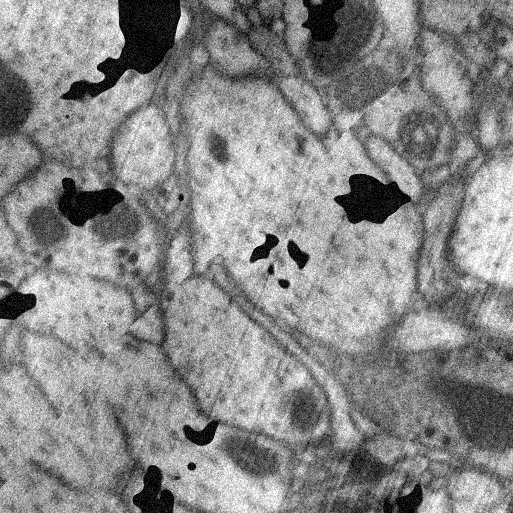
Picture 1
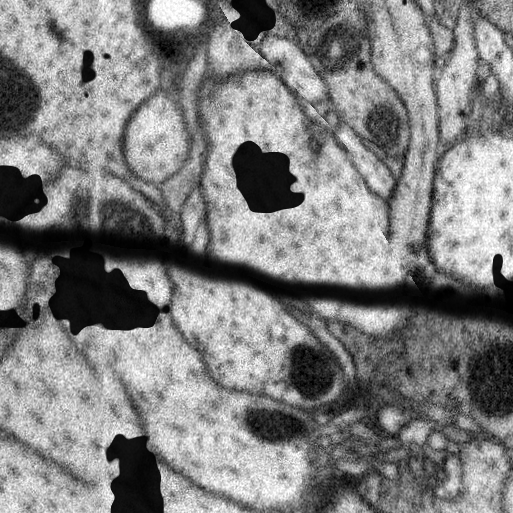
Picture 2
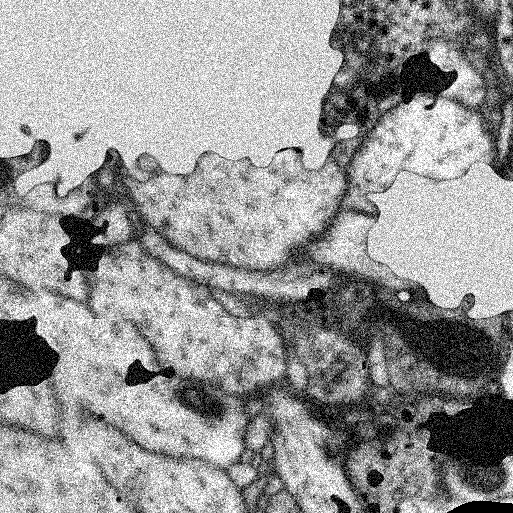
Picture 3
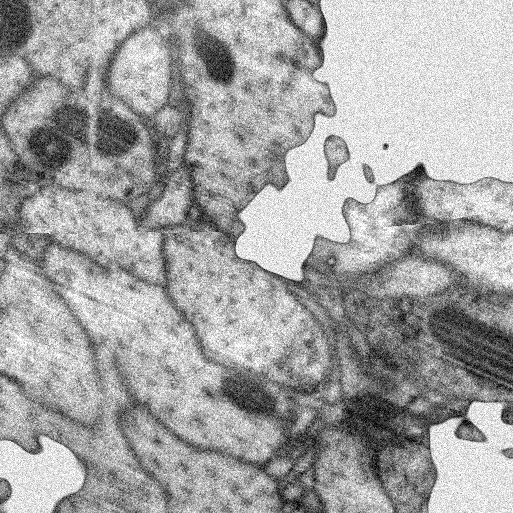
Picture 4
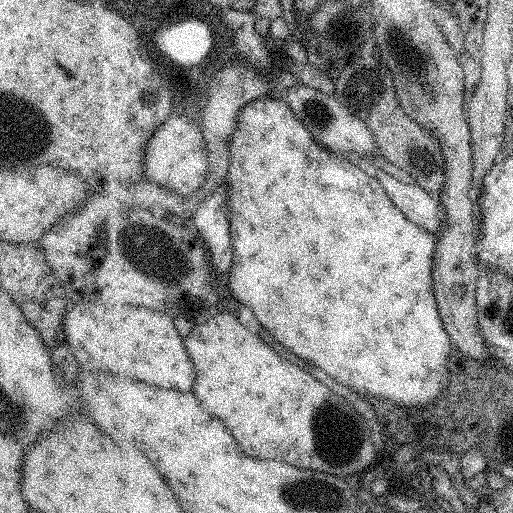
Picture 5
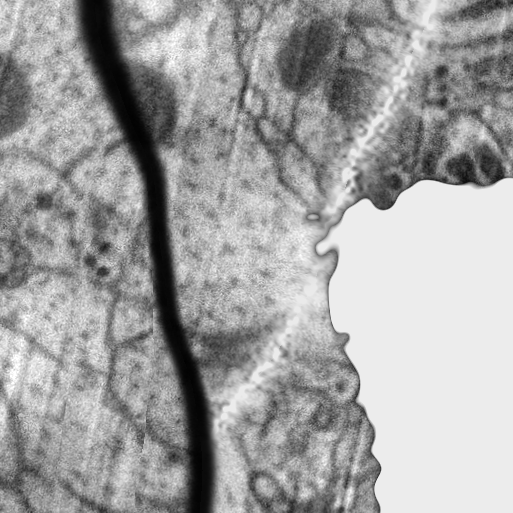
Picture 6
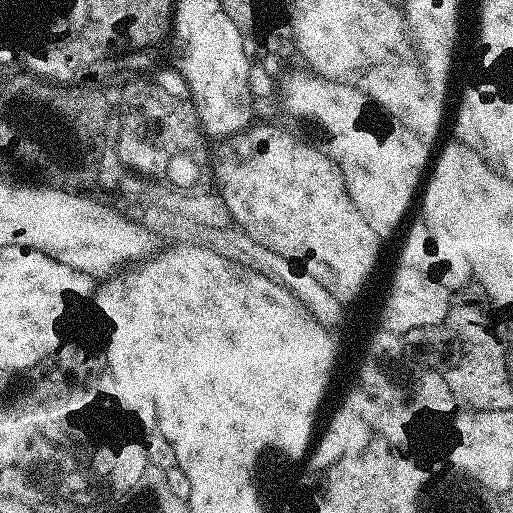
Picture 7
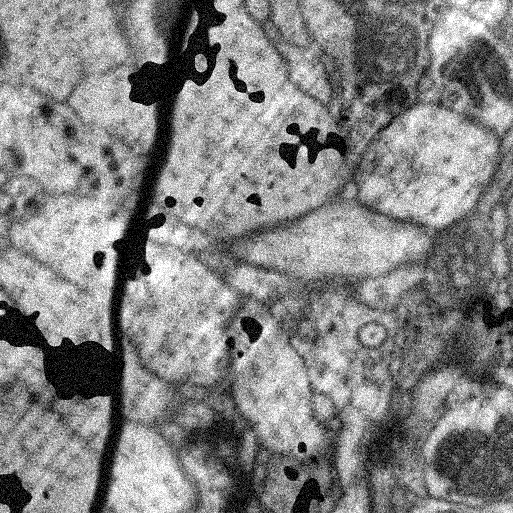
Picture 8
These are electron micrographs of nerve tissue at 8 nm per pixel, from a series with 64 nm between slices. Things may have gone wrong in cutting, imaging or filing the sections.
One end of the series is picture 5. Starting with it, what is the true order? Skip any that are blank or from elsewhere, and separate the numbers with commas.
5, 2, 1, 4, 3, 7, 6, 8

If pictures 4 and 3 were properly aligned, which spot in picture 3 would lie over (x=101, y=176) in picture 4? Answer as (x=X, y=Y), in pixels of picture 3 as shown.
(x=48, y=197)

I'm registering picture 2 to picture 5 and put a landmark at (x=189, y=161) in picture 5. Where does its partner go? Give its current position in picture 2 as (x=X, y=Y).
(x=177, y=139)

